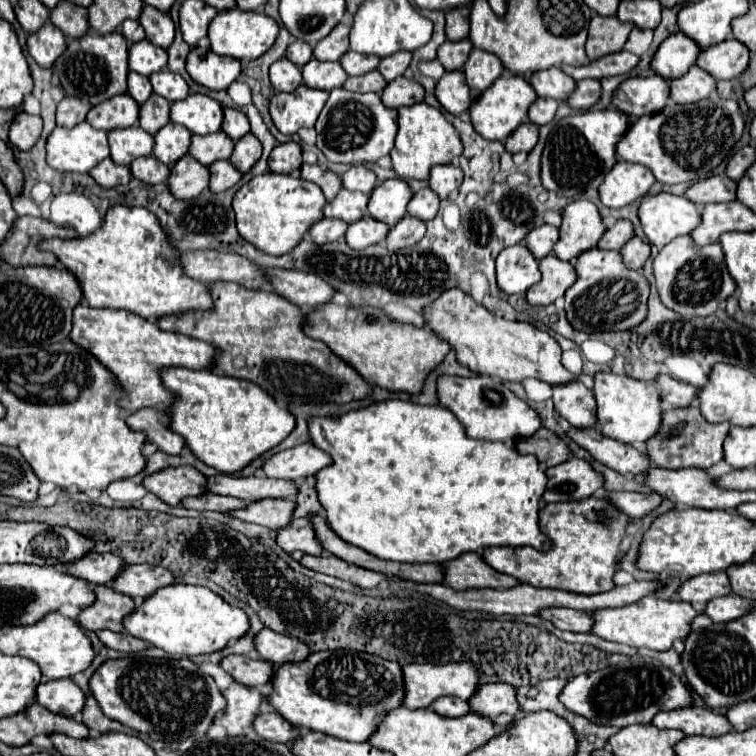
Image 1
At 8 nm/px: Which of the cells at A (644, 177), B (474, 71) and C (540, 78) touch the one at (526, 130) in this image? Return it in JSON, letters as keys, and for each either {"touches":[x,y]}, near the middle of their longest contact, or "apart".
{"A":"apart","B":"apart","C":"apart"}

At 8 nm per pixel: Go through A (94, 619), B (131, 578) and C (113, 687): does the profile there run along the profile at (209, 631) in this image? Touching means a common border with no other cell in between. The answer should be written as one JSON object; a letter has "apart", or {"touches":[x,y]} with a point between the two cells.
{"A":{"touches":[127,616]},"B":{"touches":[157,590]},"C":{"touches":[181,656]}}

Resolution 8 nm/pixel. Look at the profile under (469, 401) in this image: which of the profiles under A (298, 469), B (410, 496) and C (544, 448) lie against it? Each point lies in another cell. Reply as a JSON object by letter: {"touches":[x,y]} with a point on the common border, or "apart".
{"A":"apart","B":{"touches":[465,430]},"C":{"touches":[529,436]}}

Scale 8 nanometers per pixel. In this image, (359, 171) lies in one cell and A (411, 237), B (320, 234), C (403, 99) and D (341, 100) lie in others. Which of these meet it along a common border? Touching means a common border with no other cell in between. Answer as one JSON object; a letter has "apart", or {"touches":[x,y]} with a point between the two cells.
{"A":"apart","B":"apart","C":"apart","D":{"touches":[356,163]}}

